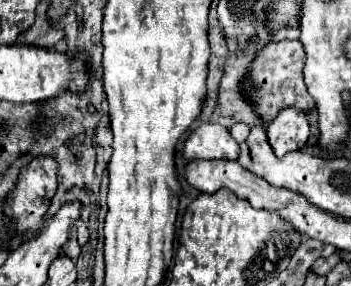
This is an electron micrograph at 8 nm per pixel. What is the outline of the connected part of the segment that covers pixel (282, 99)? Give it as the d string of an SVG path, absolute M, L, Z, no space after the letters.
M298 40L268 42L250 62L248 72L242 80L242 92L246 100L252 104L254 112L260 116L264 128L276 118L276 114L280 112L280 104L300 108L306 114L316 110L314 98L306 92L302 68L304 68L304 48Z

